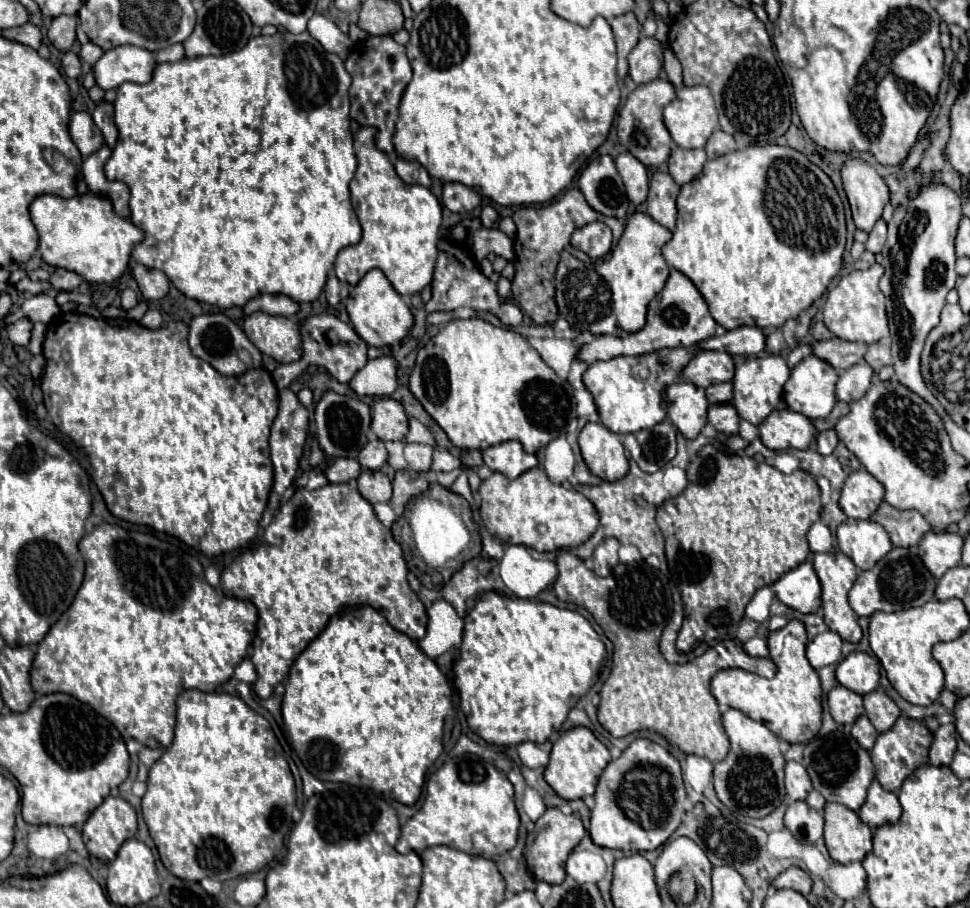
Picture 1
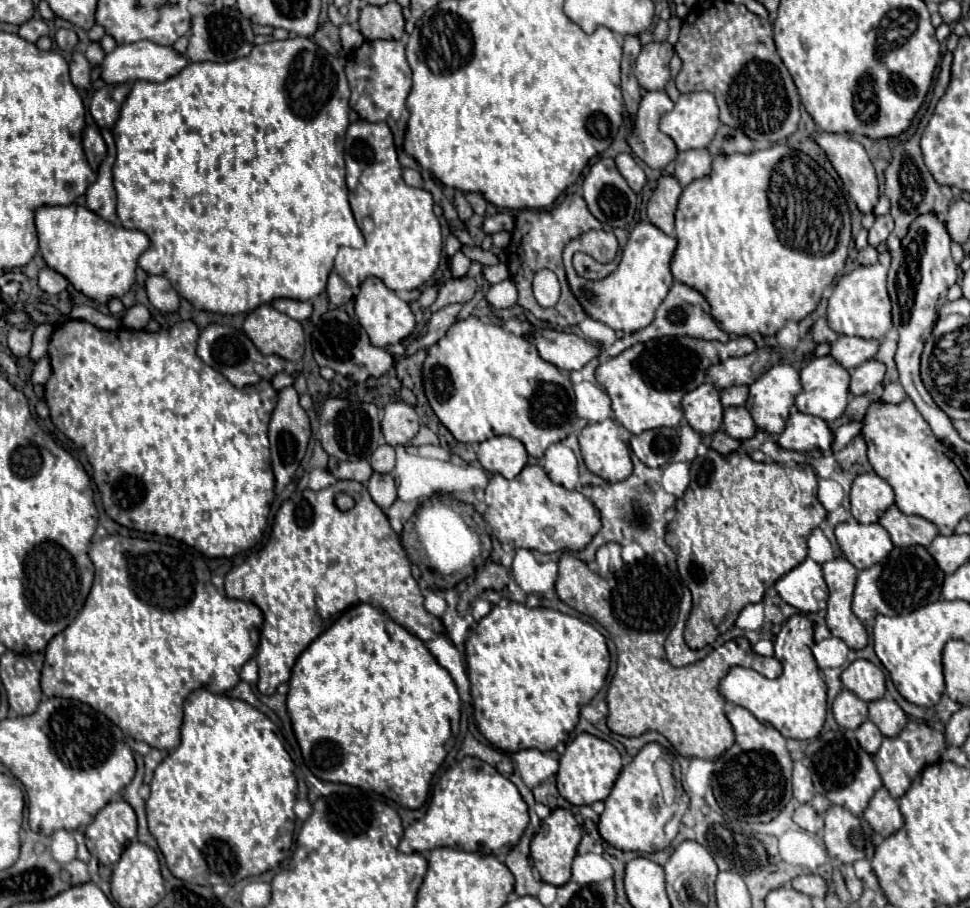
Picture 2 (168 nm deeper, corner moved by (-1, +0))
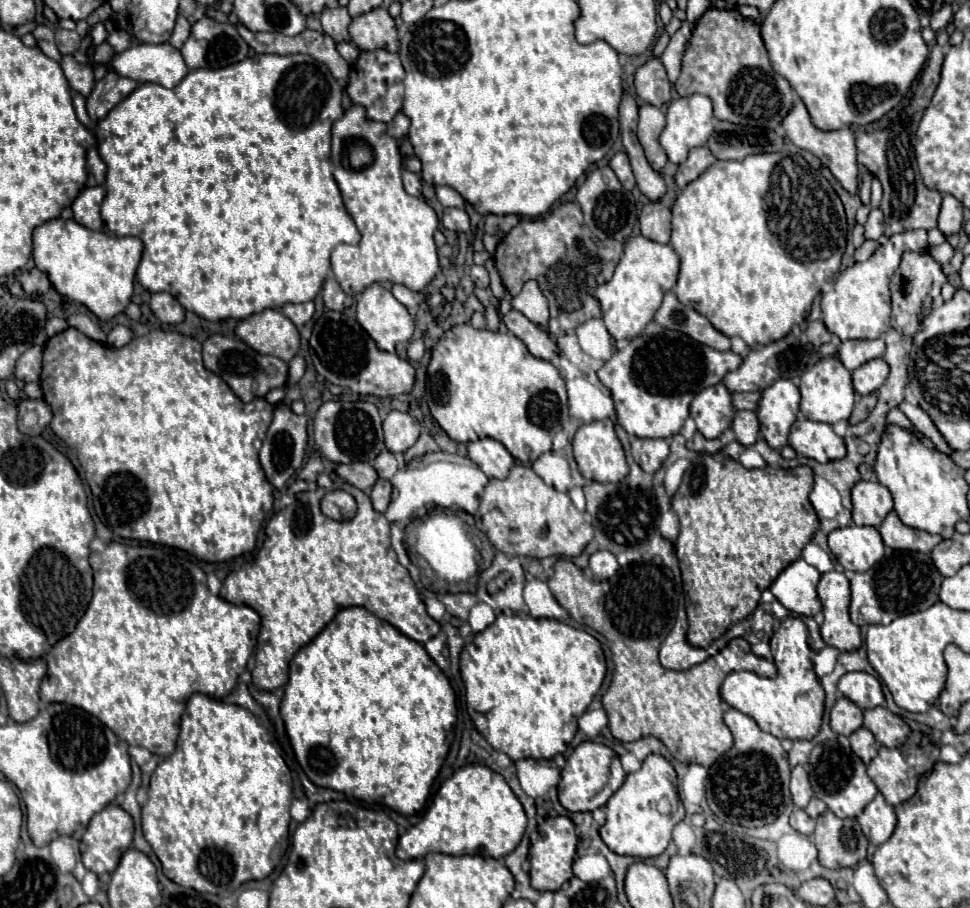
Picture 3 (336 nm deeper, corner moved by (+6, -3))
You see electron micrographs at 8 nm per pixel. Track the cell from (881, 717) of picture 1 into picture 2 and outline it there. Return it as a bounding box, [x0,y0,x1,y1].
[869,697,909,737]

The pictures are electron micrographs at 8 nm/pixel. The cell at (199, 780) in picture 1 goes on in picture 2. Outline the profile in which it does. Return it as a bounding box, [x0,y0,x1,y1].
[147,689,297,885]

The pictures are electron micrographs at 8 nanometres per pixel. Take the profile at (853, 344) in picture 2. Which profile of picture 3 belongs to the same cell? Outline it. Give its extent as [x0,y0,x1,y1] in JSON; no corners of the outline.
[838,338,884,370]

